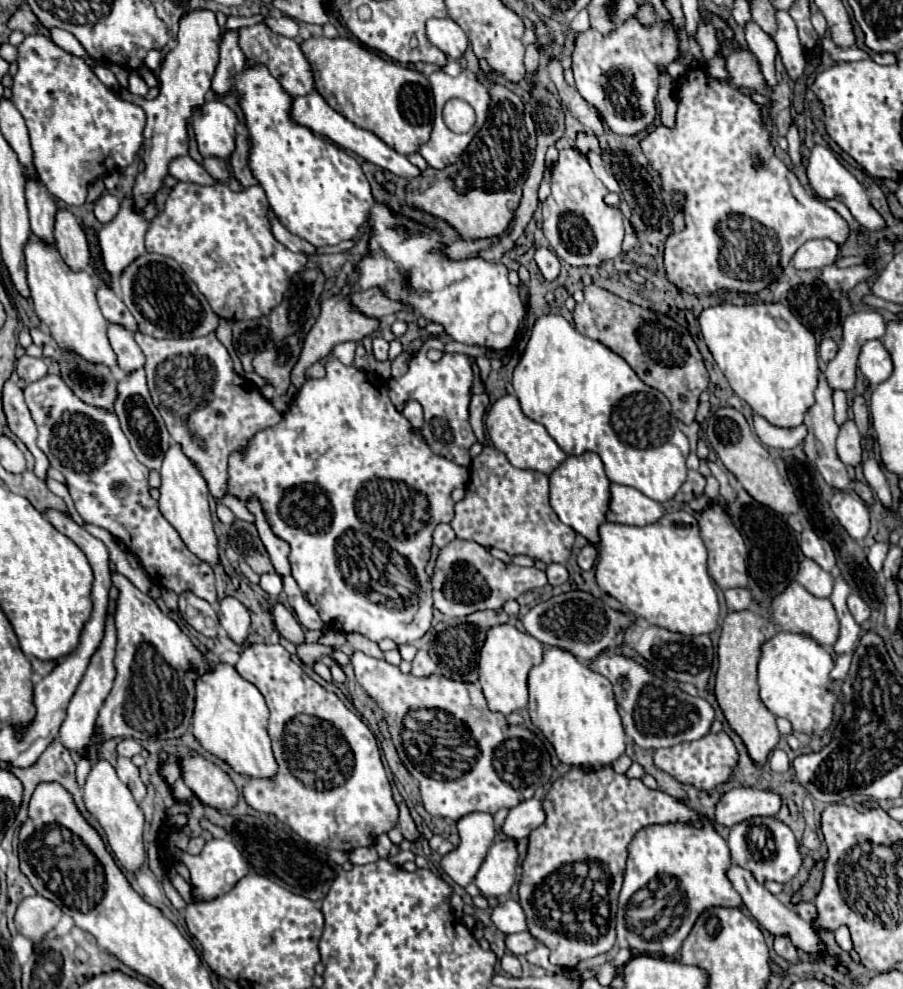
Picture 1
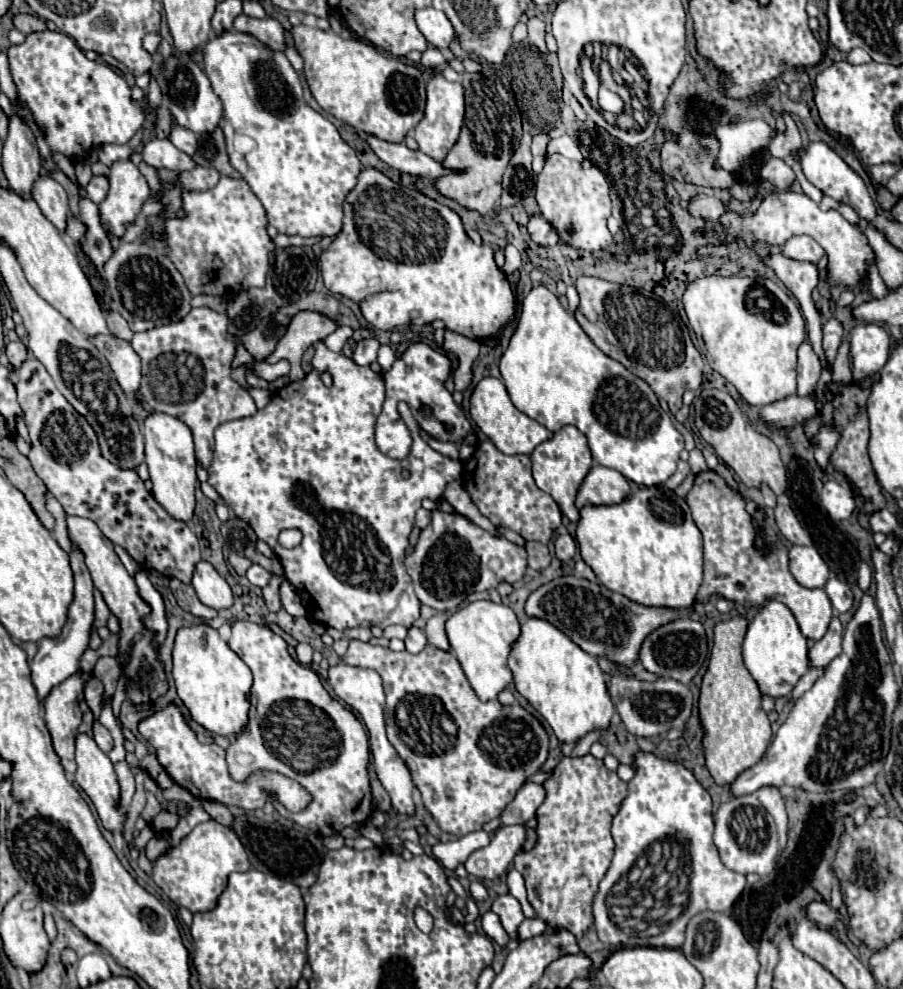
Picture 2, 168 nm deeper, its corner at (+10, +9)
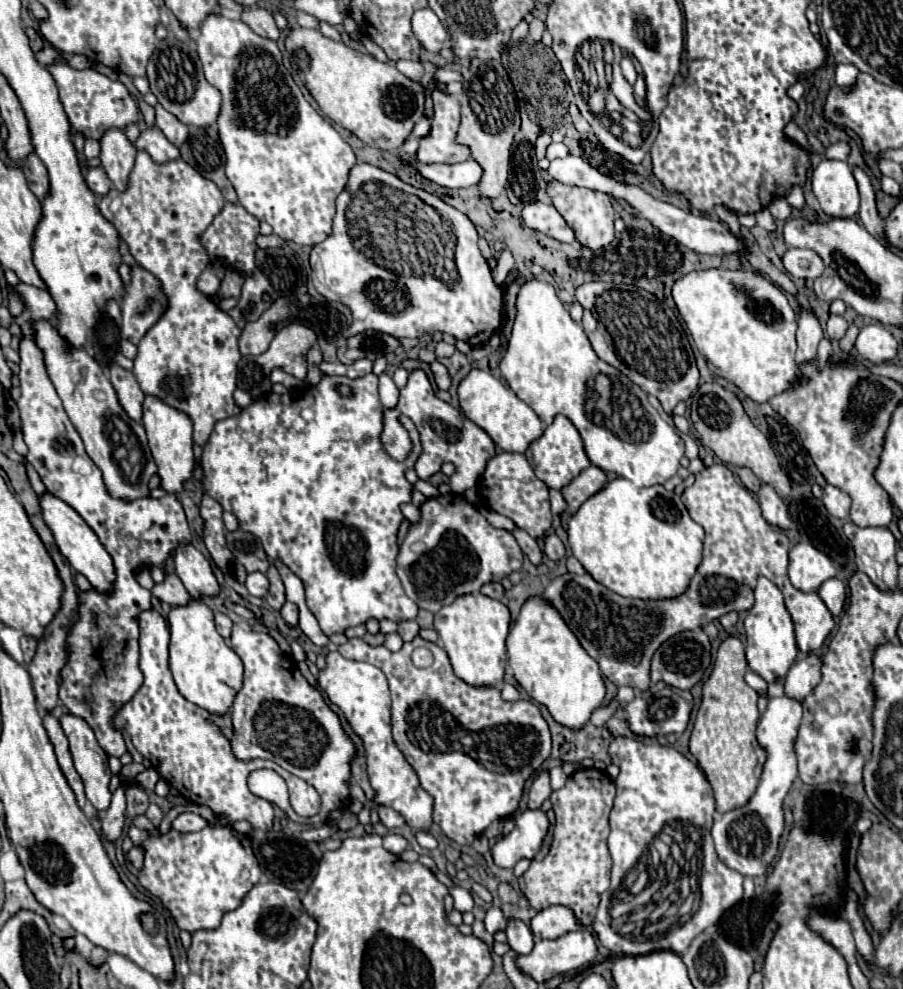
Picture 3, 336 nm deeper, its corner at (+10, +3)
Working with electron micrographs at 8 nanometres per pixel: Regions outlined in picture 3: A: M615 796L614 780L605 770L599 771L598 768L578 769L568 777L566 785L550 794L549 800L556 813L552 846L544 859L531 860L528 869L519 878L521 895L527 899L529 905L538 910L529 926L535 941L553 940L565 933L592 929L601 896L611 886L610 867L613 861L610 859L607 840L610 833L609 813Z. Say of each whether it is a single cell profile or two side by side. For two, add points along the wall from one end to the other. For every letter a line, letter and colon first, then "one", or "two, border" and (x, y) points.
A: two, border (538, 910), (555, 904), (567, 906), (584, 927)

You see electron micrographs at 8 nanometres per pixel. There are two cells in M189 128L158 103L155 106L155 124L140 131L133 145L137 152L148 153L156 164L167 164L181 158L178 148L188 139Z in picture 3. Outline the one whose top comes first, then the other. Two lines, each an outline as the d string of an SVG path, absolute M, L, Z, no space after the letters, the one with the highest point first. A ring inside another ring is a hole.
M160 103L155 106L155 125L164 133L175 147L185 143L189 137L189 126L179 121L173 113L164 109Z
M146 127L144 131L140 131L138 139L134 141L137 152L144 151L148 153L156 164L167 164L168 161L180 159L179 147L175 147L171 141L168 141L164 133L157 127Z

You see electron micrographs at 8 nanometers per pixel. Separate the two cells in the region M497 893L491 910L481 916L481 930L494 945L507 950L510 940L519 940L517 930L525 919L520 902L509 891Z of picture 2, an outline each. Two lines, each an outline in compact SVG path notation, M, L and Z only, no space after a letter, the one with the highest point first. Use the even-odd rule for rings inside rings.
M504 891L505 895L501 892L497 893L497 897L493 900L491 910L498 915L502 927L510 936L511 940L519 940L517 937L517 930L525 919L520 902L515 899L509 891Z
M489 910L481 916L481 922L482 933L489 937L490 940L493 940L494 945L507 950L508 942L510 942L511 938L502 927L498 915Z

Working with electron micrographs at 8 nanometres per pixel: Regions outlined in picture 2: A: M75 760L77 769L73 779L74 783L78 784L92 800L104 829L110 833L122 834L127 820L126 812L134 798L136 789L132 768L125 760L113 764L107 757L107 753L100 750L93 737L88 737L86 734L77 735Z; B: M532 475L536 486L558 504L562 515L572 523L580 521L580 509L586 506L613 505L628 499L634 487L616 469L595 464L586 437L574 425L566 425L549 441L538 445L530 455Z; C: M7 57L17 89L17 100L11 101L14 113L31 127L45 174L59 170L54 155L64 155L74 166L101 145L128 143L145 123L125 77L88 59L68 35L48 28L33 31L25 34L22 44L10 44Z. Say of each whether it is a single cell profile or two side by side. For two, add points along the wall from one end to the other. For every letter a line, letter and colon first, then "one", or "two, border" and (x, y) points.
A: two, border (114, 764), (113, 769), (120, 788), (119, 805), (125, 812)
B: two, border (594, 463), (585, 475), (575, 496), (575, 504), (579, 509)
C: one

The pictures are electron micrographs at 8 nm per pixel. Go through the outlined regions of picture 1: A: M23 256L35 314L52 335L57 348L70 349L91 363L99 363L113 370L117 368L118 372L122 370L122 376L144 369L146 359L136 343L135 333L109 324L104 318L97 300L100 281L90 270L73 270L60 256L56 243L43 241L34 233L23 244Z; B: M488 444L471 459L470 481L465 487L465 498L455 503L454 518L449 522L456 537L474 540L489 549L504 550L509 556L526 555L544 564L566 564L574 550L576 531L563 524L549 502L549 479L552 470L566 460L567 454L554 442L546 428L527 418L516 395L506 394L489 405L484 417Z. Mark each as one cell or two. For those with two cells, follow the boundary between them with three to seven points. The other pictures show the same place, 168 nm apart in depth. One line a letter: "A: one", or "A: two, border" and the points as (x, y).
A: two, border (109, 324), (106, 334), (116, 357), (117, 367)
B: two, border (488, 444), (494, 445), (516, 467), (535, 469), (547, 475)

